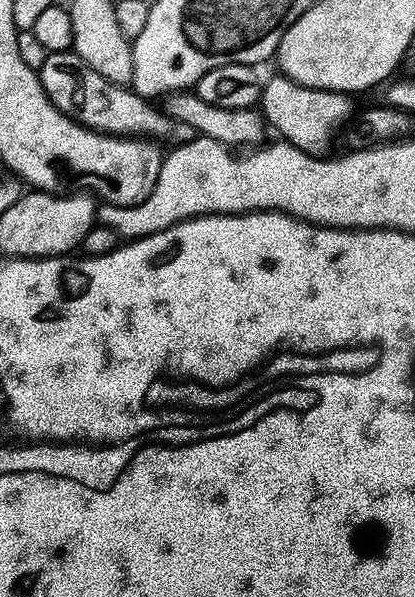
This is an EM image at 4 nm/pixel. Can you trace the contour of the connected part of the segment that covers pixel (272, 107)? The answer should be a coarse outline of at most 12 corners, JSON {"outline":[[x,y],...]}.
{"outline":[[274,74],[258,106],[281,139],[329,151],[355,99]]}

